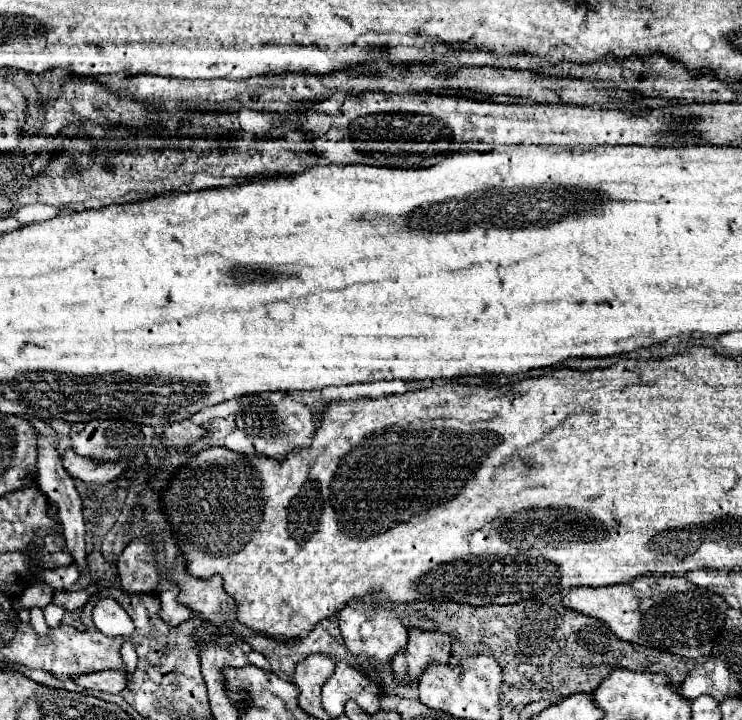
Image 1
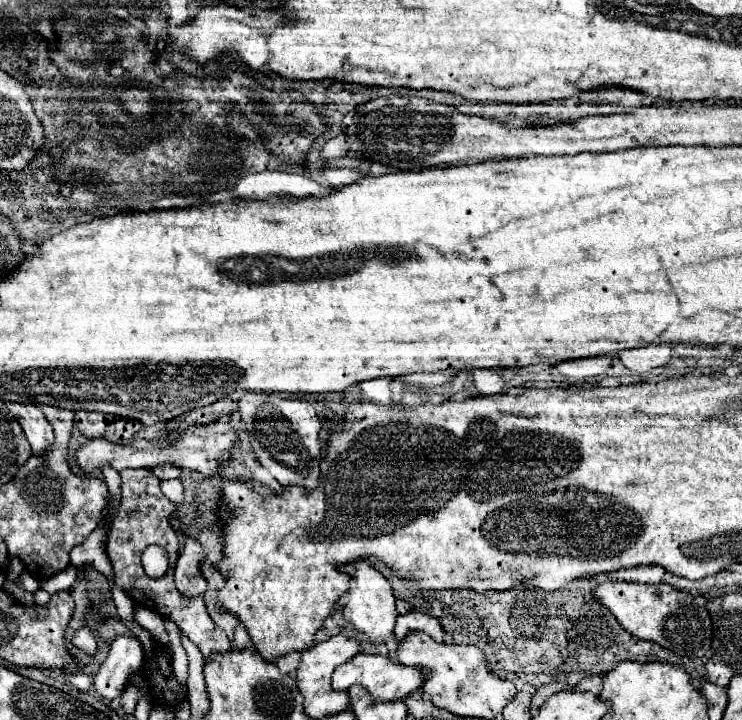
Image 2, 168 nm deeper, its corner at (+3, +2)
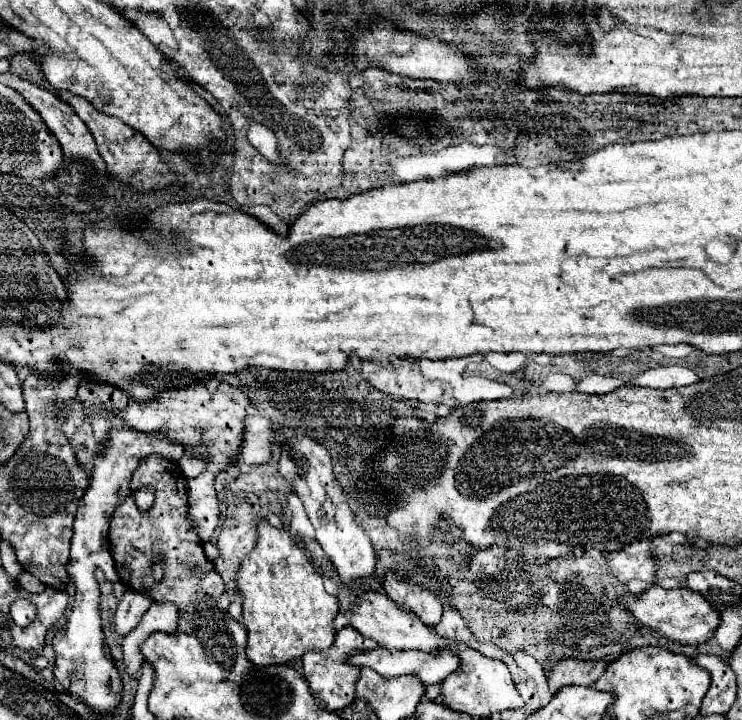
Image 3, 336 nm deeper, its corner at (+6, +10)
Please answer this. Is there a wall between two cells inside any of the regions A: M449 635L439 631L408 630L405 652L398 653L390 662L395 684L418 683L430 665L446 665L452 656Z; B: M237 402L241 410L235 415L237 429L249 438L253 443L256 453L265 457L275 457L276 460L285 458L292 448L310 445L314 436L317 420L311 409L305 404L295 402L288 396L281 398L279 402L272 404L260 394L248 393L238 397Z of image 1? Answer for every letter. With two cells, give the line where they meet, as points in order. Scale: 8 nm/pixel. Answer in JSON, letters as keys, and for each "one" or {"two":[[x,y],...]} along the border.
{"A":"one","B":"one"}

